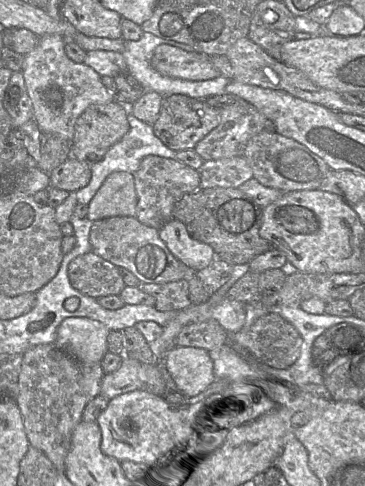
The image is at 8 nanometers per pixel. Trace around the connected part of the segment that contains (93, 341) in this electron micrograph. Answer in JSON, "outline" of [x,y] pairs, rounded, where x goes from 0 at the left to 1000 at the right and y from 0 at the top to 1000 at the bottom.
{"outline":[[[189,652],[164,665],[148,708],[227,747],[274,747],[296,722],[293,691],[301,681],[263,658]]]}

